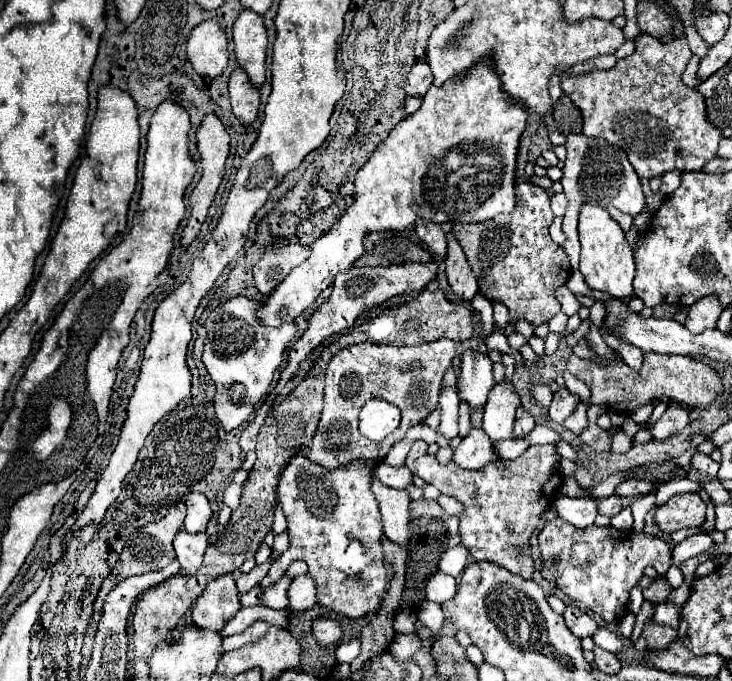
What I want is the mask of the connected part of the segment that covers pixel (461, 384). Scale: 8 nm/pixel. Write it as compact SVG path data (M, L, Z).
M472 350L464 352L460 360L460 376L456 390L458 390L458 398L470 406L470 412L486 404L492 386L494 386L494 378L492 378L490 358Z

